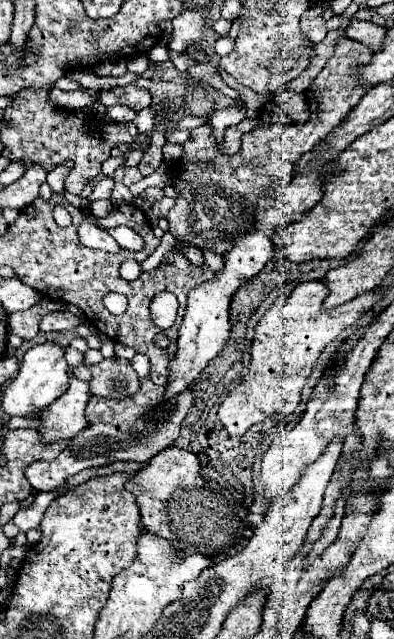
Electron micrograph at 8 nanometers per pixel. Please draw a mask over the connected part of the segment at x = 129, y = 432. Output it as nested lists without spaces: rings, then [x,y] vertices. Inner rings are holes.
[[[139,377],[139,381],[141,389],[133,397],[121,401],[91,397],[85,407],[87,427],[71,439],[69,447],[51,463],[35,461],[27,467],[25,475],[31,487],[37,491],[53,491],[63,485],[67,477],[87,467],[105,467],[115,461],[145,463],[159,451],[171,447],[179,435],[181,421],[193,405],[193,389],[185,389],[185,393],[177,397],[177,409],[165,409],[165,387],[153,385],[147,377]]]

